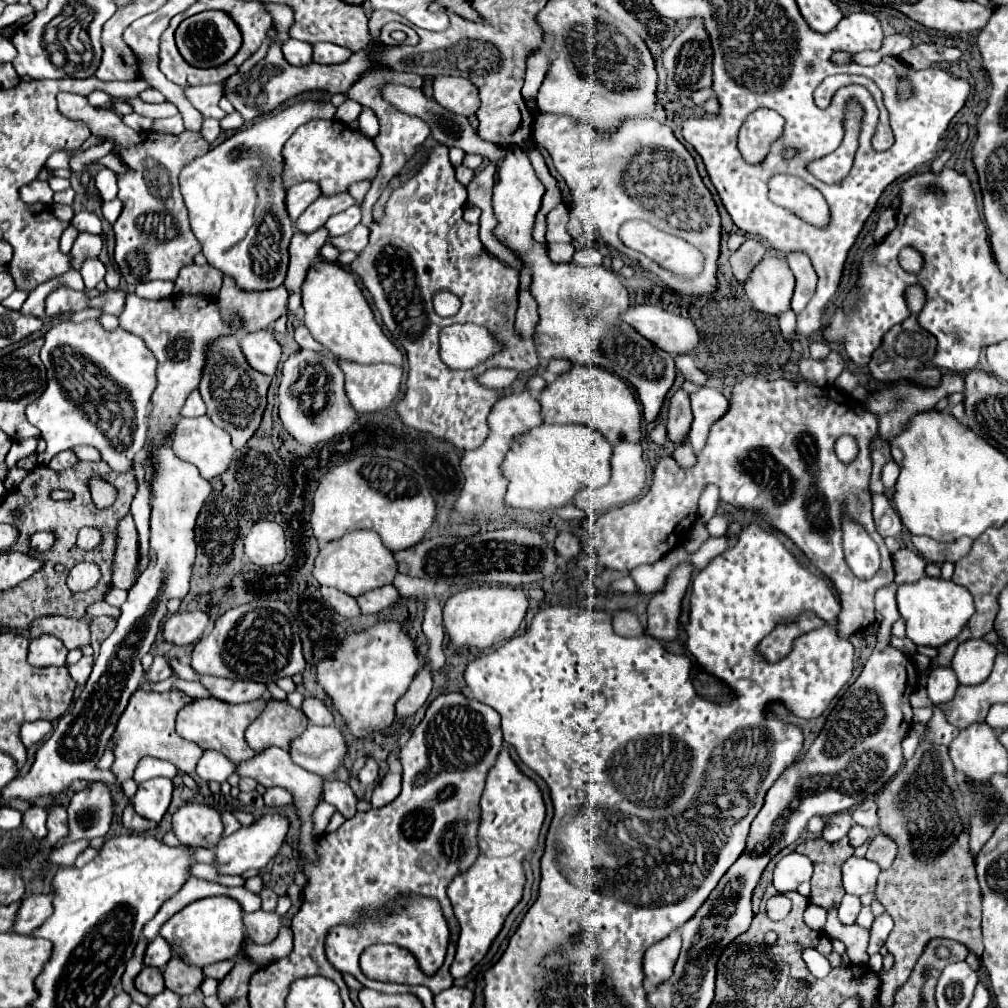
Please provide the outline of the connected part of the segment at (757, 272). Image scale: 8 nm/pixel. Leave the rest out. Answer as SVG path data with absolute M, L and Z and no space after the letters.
M779 256L763 258L745 282L745 294L753 302L753 308L773 318L789 310L793 288L795 276Z

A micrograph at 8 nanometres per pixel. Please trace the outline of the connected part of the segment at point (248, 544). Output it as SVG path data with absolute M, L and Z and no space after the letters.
M257 522L245 538L245 556L261 568L283 562L285 554L285 532L277 522Z

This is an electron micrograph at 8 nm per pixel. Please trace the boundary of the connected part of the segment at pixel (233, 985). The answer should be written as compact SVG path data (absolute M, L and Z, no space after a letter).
M241 952L239 960L233 966L233 970L219 982L219 992L217 992L219 1002L225 1006L225 1004L229 1004L233 1000L239 1000L241 996L247 996L249 976L255 970L257 970L257 966Z

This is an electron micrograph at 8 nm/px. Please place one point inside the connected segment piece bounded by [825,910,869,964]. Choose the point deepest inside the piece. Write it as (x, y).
(855, 937)

